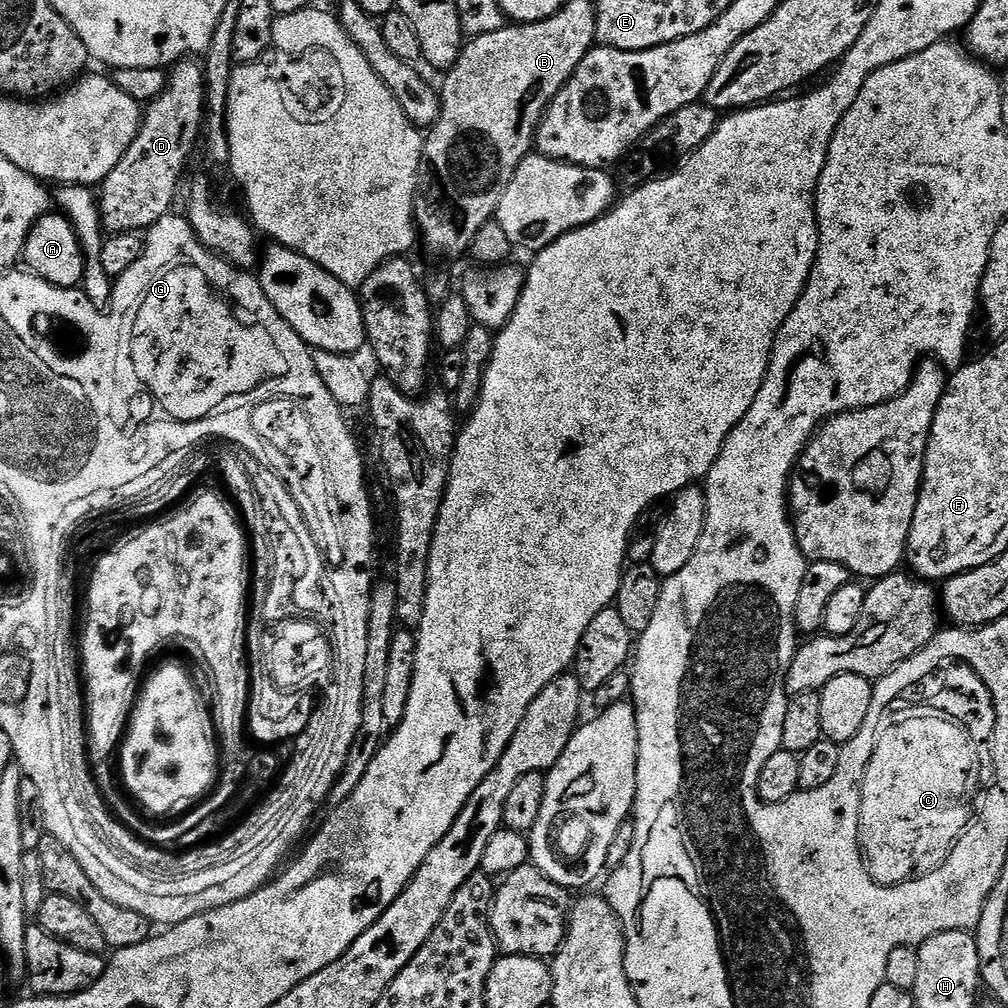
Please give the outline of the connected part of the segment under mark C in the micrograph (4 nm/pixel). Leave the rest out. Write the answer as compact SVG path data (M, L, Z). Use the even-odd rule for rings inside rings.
M912 720L898 728L880 730L874 758L870 758L870 766L864 771L858 818L858 824L864 824L860 844L869 852L867 859L877 881L895 883L942 862L952 838L964 828L964 820L968 820L968 800L972 800L975 780L985 775L986 765L978 756L980 752L970 750L968 738L958 728L940 720ZM896 768L904 768L904 776L896 776Z

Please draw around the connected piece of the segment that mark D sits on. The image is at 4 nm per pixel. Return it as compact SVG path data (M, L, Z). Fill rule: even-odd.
M185 58L171 65L168 86L158 98L147 101L134 142L110 170L98 192L100 217L105 229L138 232L155 226L173 211L176 191L188 164L188 155L200 140L200 123L206 113L206 68L199 59Z

